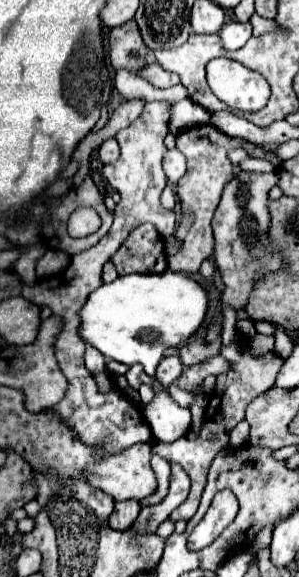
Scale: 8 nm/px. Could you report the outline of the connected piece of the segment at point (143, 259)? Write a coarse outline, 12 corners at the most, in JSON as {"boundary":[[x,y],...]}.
{"boundary":[[136,227],[110,261],[118,275],[164,273],[164,239]]}

